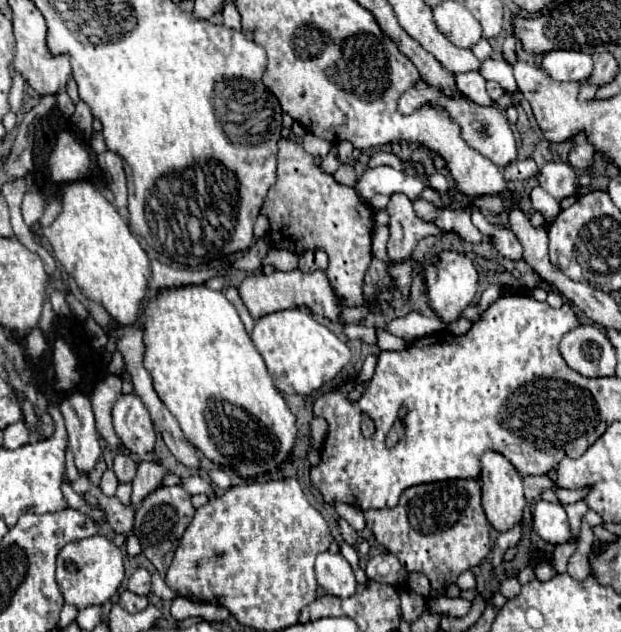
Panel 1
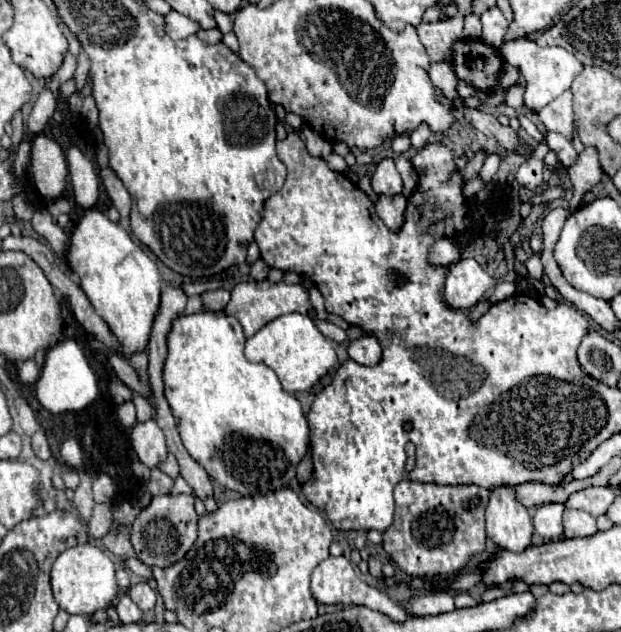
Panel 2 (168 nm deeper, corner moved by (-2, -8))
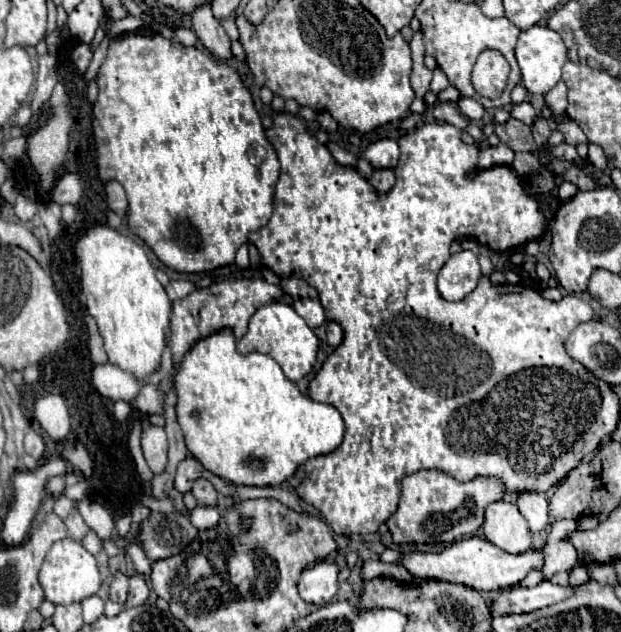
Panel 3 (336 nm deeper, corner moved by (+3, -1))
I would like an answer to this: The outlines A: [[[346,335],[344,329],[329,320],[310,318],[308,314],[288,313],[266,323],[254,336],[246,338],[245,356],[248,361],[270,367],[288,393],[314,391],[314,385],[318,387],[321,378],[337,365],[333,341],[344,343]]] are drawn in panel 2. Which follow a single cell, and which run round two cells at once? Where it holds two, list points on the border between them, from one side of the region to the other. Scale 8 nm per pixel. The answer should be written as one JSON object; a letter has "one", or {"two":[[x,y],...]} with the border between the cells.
{"A":{"two":[[313,318],[312,321],[315,326],[325,336],[333,340]]}}

